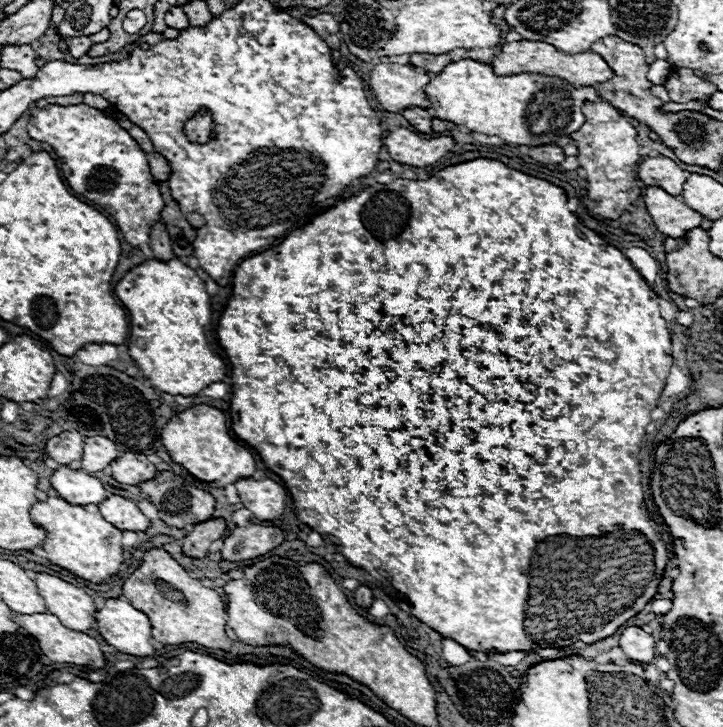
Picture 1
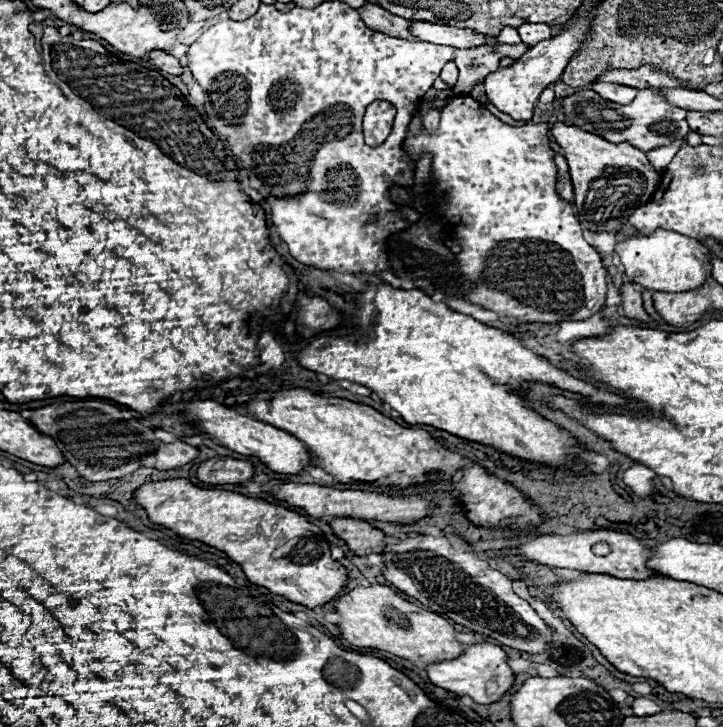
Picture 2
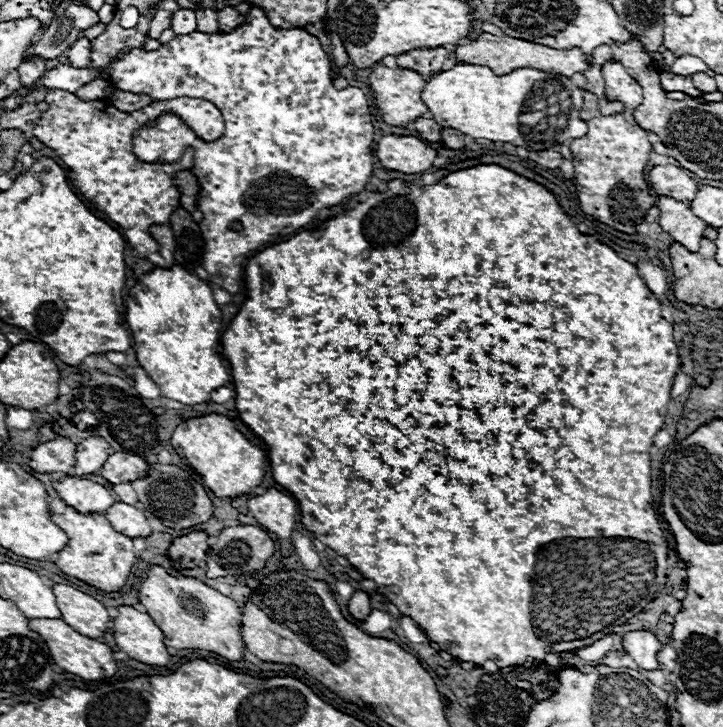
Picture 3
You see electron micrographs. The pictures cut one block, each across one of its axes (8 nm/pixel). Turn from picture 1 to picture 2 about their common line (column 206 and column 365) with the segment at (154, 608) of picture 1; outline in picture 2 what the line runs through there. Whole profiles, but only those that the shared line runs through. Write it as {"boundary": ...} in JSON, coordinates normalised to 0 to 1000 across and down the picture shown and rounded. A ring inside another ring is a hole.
{"boundary":[[[495,806],[487,814],[476,814],[467,825],[462,825],[462,839],[473,850],[467,861],[473,875],[490,889],[534,894],[581,916],[606,908],[628,908],[628,902],[636,902],[642,894],[642,889],[631,880],[628,861],[620,858],[620,853],[578,836],[537,806]]]}

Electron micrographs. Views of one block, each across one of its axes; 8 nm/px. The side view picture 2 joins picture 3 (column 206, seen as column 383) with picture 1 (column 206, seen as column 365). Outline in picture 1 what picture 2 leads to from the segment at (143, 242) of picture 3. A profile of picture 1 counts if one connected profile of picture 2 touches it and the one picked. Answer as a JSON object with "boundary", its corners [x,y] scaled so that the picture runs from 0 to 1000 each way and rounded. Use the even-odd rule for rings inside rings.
{"boundary":[[[274,160],[274,162],[263,165],[257,171],[257,182],[260,182],[263,193],[285,195],[288,193],[288,184],[290,184],[290,160]]]}

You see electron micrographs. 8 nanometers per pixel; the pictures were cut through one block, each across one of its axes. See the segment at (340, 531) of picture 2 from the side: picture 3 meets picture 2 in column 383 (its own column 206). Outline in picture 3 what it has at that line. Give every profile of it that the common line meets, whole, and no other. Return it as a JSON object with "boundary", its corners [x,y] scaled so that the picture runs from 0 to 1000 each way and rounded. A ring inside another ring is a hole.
{"boundary":[[[274,729],[243,740],[232,754],[232,765],[246,781],[271,781],[274,773],[282,770],[285,757],[288,757],[288,735]]]}

